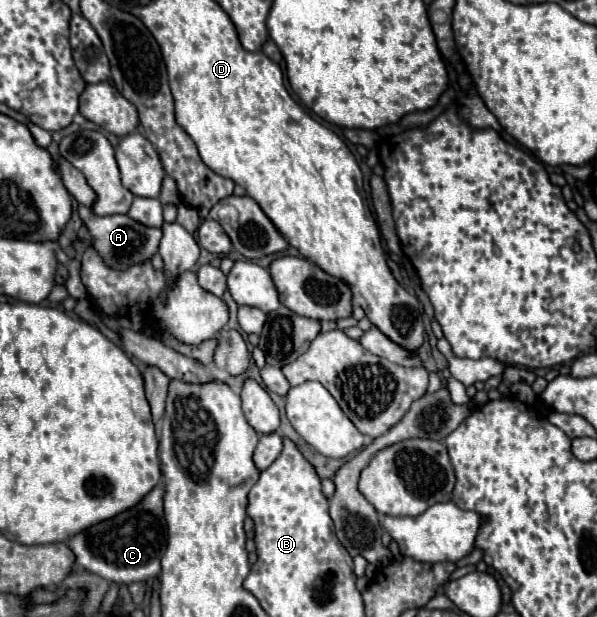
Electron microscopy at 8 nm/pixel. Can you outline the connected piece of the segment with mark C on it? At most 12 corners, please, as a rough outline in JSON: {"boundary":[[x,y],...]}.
{"boundary":[[162,486],[76,534],[76,564],[116,584],[152,580],[166,548]]}

